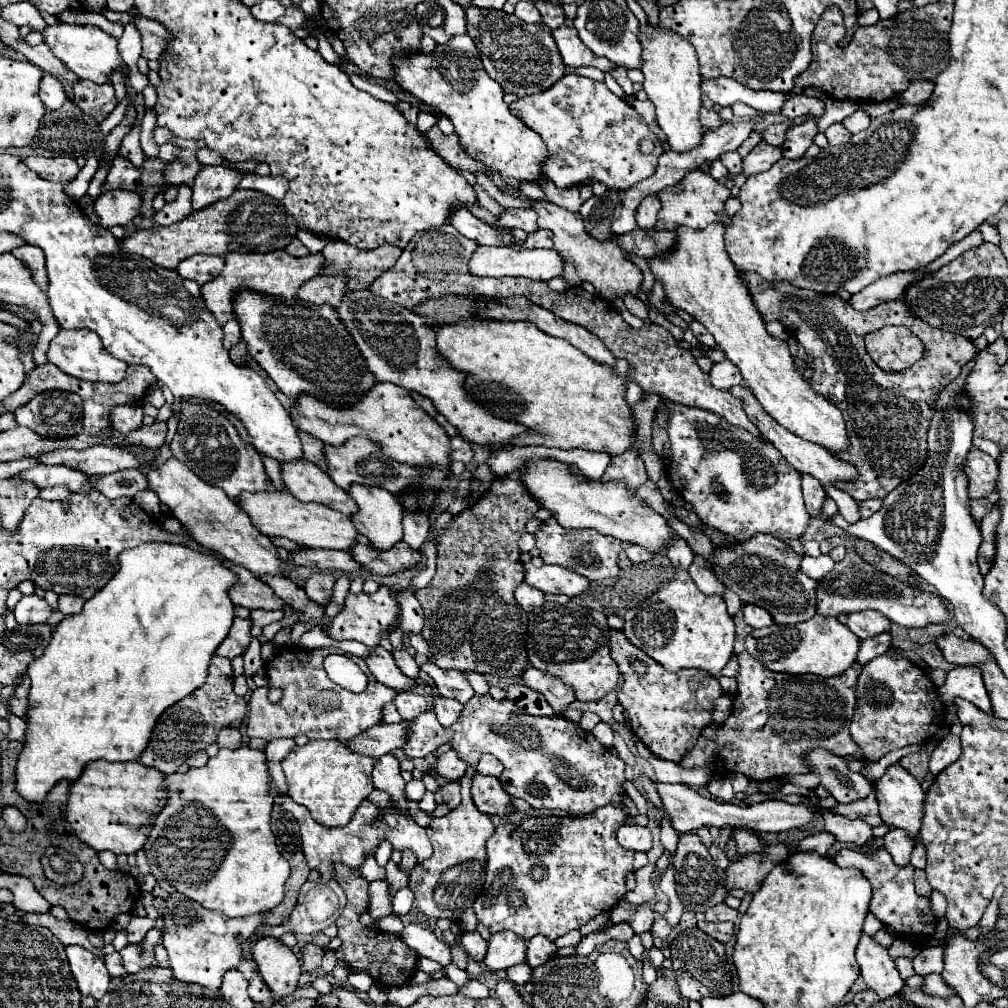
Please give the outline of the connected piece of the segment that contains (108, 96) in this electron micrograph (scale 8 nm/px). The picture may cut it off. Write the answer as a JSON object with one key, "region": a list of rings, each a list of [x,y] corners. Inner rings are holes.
{"region":[[[78,81],[72,85],[72,101],[82,109],[84,115],[94,117],[96,123],[102,123],[118,105],[114,87],[110,81],[96,85],[92,81]]]}

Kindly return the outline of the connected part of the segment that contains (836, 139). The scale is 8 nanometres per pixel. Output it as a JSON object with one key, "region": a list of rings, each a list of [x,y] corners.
{"region":[[[834,123],[834,125],[830,125],[826,131],[824,131],[824,135],[828,137],[828,141],[830,141],[830,145],[842,145],[842,143],[846,143],[852,135],[840,125],[840,123]]]}

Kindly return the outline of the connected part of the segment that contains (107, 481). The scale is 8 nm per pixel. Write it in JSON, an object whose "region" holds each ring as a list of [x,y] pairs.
{"region":[[[122,469],[110,475],[94,475],[90,479],[90,485],[96,487],[98,493],[102,493],[108,499],[118,497],[134,497],[138,491],[146,489],[146,479],[138,469]]]}

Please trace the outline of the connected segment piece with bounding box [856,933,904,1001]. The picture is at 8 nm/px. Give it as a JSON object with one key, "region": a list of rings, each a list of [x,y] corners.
{"region":[[[866,933],[860,935],[856,961],[862,969],[860,975],[864,977],[866,985],[876,991],[882,1001],[896,995],[904,987],[904,981],[900,979],[894,959],[888,955],[888,949],[876,943],[876,939]]]}

